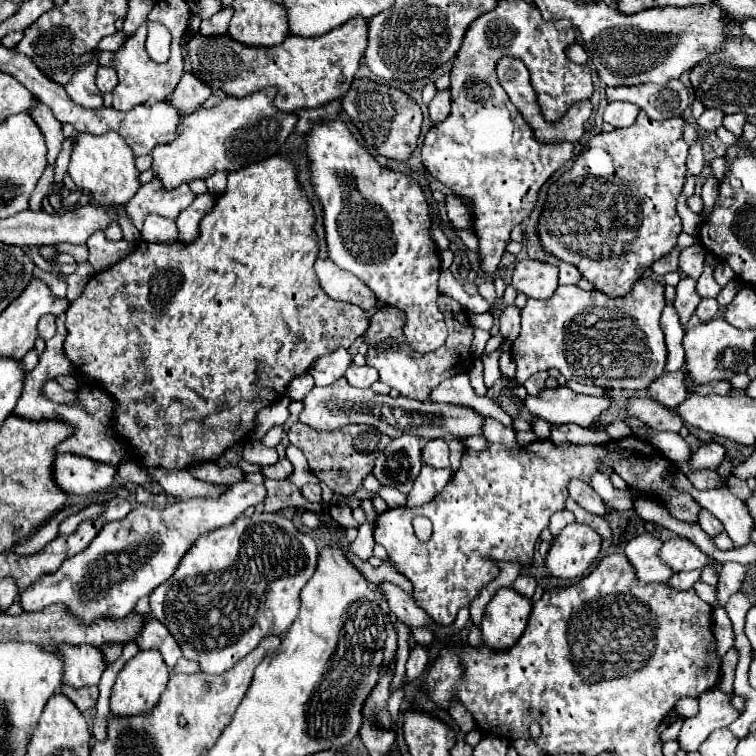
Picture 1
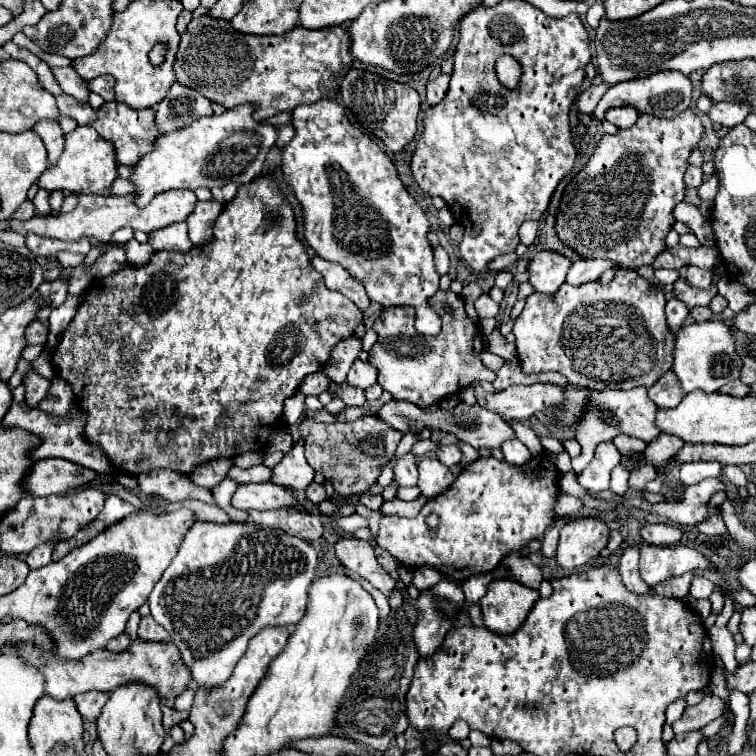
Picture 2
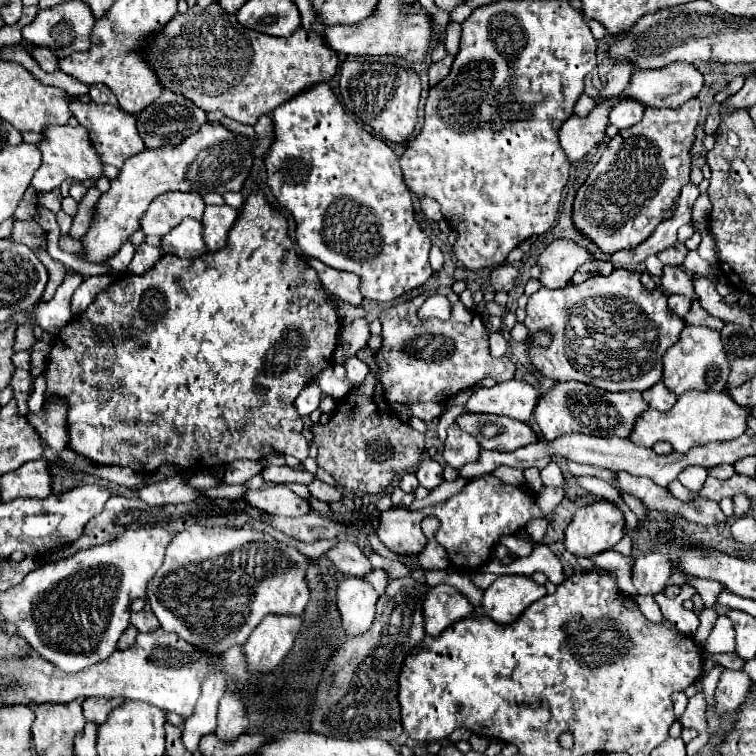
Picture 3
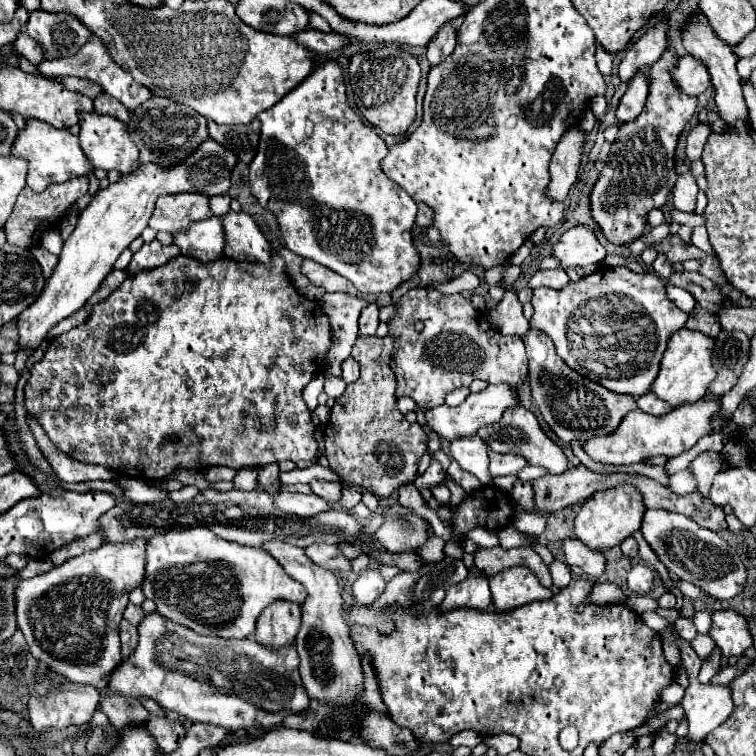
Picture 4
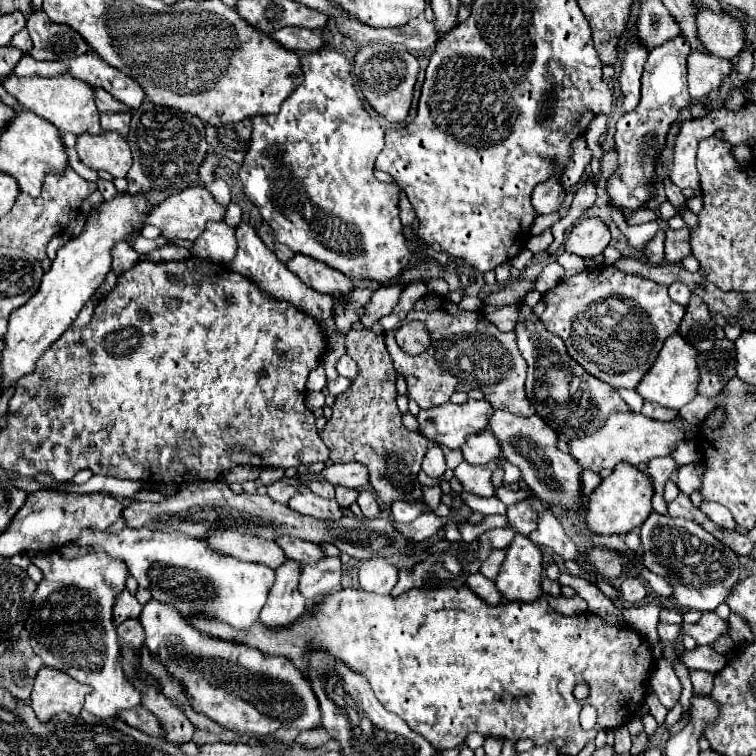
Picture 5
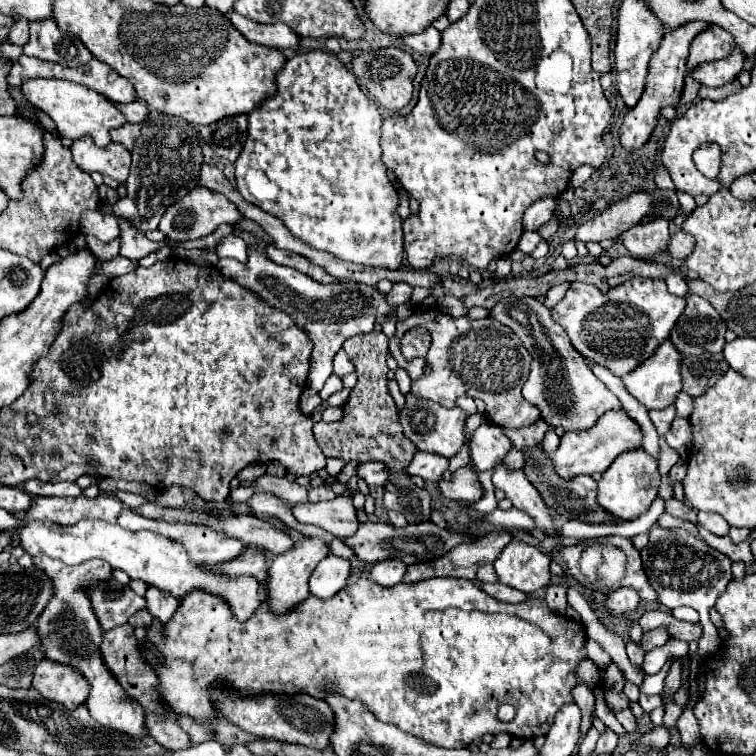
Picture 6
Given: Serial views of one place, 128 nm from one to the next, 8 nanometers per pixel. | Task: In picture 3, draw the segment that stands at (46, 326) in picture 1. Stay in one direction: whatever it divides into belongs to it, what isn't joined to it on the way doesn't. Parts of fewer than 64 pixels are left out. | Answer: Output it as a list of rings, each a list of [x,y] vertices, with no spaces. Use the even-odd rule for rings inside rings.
[[[20,326],[20,328],[16,328],[14,350],[16,350],[16,352],[20,352],[20,350],[28,350],[32,344],[34,344],[34,334],[32,334],[32,328],[28,328],[28,326]]]

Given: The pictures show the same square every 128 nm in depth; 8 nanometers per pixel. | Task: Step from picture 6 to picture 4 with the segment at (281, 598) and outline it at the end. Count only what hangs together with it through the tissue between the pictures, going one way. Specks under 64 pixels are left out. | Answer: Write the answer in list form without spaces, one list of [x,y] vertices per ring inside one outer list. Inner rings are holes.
[[[276,600],[256,620],[256,642],[262,646],[290,646],[300,628],[300,604]]]

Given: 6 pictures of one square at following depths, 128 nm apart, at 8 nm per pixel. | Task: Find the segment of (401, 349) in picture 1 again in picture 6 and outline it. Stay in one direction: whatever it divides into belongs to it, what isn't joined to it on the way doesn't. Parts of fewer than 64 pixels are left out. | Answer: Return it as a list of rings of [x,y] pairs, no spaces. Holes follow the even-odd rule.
[[[430,308],[416,310],[408,320],[396,324],[396,336],[390,340],[390,352],[396,358],[398,366],[402,366],[408,372],[408,376],[412,380],[412,394],[422,398],[422,400],[434,400],[444,408],[454,408],[454,402],[460,396],[480,398],[480,400],[486,402],[488,420],[494,422],[496,426],[504,426],[504,428],[510,428],[510,430],[512,428],[522,428],[522,426],[532,426],[542,418],[540,410],[522,396],[522,386],[524,386],[524,382],[528,380],[528,374],[530,374],[532,354],[522,346],[520,338],[510,328],[506,328],[504,324],[500,324],[492,318],[484,318],[484,320],[470,320],[468,316],[450,318],[450,316],[446,316],[438,310],[430,310]],[[418,326],[424,326],[430,332],[432,346],[430,346],[430,350],[424,358],[408,360],[400,352],[400,340],[408,330],[418,328]],[[426,362],[432,364],[432,372],[428,376],[424,376],[424,364]]]

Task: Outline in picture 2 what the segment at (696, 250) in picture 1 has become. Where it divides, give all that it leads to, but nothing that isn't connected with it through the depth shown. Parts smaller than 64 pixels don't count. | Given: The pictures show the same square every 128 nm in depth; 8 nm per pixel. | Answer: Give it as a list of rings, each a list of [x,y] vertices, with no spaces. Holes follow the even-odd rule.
[[[688,266],[688,274],[686,274],[686,280],[696,286],[696,288],[708,288],[710,286],[710,270],[702,270],[702,268],[696,268],[696,266]]]

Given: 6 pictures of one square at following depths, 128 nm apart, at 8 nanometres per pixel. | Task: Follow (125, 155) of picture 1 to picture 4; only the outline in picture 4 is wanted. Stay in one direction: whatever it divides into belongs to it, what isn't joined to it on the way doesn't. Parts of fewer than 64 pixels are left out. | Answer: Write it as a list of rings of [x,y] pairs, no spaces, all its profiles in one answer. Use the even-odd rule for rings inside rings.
[[[26,120],[24,130],[18,132],[12,144],[12,156],[24,158],[28,162],[28,188],[34,192],[44,192],[50,184],[60,184],[76,176],[84,176],[92,170],[92,164],[86,160],[78,136],[70,134],[68,130],[52,128],[40,120]]]

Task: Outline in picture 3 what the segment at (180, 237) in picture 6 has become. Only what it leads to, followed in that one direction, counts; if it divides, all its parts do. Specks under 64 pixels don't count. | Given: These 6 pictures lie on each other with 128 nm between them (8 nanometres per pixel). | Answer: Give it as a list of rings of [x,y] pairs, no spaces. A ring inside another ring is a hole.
[[[168,192],[164,196],[158,196],[150,204],[148,212],[144,214],[144,220],[140,220],[142,232],[148,236],[150,234],[164,236],[184,218],[202,220],[204,208],[206,208],[206,204],[204,204],[200,194]]]

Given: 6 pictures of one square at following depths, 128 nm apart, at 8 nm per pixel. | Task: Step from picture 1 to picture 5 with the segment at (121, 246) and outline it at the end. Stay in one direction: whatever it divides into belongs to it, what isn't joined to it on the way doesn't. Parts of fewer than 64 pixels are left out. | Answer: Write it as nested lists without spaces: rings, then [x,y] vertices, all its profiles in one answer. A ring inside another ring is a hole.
[[[166,246],[162,250],[154,250],[150,252],[152,262],[170,262],[170,260],[184,260],[184,256],[192,256],[190,250],[182,248],[182,246]]]

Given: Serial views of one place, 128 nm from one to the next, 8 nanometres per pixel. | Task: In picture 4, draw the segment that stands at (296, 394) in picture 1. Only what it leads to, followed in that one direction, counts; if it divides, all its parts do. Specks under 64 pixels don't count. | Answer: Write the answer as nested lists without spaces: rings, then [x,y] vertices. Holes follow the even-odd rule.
[[[326,376],[326,382],[324,382],[324,392],[330,396],[330,398],[338,398],[346,388],[346,382],[338,376]]]

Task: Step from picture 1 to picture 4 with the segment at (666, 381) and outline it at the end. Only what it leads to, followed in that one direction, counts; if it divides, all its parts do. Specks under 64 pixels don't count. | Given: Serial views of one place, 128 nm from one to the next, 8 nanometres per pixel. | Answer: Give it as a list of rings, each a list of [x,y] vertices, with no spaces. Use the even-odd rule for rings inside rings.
[[[646,392],[646,394],[640,396],[636,402],[638,402],[638,408],[640,408],[642,412],[652,414],[652,416],[664,416],[664,414],[668,414],[668,412],[672,410],[670,404],[664,404],[664,400],[660,402],[652,392]]]

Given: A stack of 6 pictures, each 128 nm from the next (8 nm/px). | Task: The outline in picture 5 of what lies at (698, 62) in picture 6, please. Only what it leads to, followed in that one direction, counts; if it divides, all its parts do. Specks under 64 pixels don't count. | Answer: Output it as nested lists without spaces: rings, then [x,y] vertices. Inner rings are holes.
[[[698,12],[696,16],[698,26],[698,40],[708,54],[720,58],[734,58],[744,48],[744,30],[742,22],[728,14],[728,16],[714,16],[714,12]]]

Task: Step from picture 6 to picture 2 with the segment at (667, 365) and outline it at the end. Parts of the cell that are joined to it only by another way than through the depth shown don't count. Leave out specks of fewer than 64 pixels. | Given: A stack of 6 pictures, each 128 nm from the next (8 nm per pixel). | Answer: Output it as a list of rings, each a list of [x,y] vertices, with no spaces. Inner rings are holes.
[[[710,320],[710,322],[682,326],[676,332],[672,372],[678,376],[684,394],[688,394],[696,388],[700,388],[704,392],[718,392],[728,382],[738,380],[740,368],[742,368],[740,356],[736,356],[736,352],[734,352],[734,340],[730,336],[730,328],[726,324]]]

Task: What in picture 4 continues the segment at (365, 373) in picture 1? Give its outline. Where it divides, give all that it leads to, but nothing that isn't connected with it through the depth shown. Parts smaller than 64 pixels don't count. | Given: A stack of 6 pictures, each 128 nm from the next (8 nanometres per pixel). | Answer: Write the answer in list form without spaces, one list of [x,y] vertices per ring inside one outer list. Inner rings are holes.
[[[354,358],[344,360],[344,362],[342,362],[342,378],[344,378],[346,382],[354,382],[358,376],[360,376],[360,370],[358,370],[356,360],[354,360]]]

